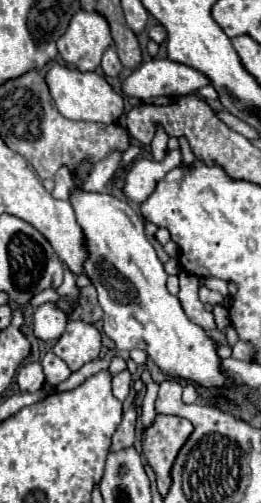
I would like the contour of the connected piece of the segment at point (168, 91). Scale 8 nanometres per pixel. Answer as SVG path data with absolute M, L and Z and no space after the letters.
M152 59L140 65L124 83L124 95L150 99L150 97L172 97L196 93L200 87L210 85L210 79L182 63L172 59Z

